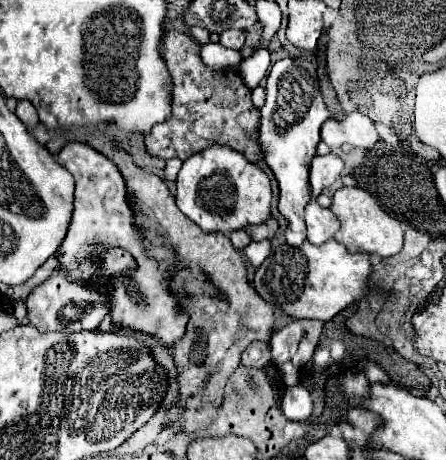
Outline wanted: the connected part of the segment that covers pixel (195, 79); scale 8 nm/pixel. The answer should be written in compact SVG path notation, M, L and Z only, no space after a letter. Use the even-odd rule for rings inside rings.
M166 32L164 36L164 44L162 44L162 54L164 60L168 64L168 70L172 72L172 80L174 80L174 92L172 92L172 118L164 124L156 124L152 128L152 132L144 138L148 152L152 156L158 158L180 158L186 160L192 154L214 146L214 144L224 144L230 146L232 150L240 150L240 154L244 154L250 162L258 162L262 160L262 152L258 146L258 136L256 136L256 128L260 122L258 116L258 108L252 106L250 100L250 90L244 86L244 82L240 80L240 76L234 70L212 70L208 68L202 60L200 60L200 44L196 44L196 40L192 40L190 36L182 34L182 32Z

